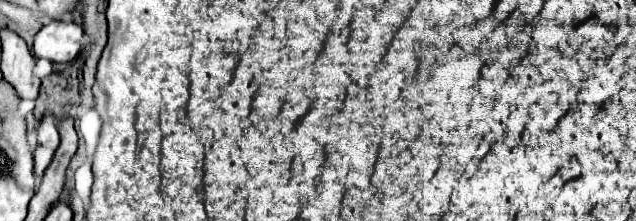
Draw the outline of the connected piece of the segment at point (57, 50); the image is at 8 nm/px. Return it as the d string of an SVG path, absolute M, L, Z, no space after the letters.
M53 20L37 32L33 54L51 62L71 62L81 50L81 40L83 28L79 24Z

